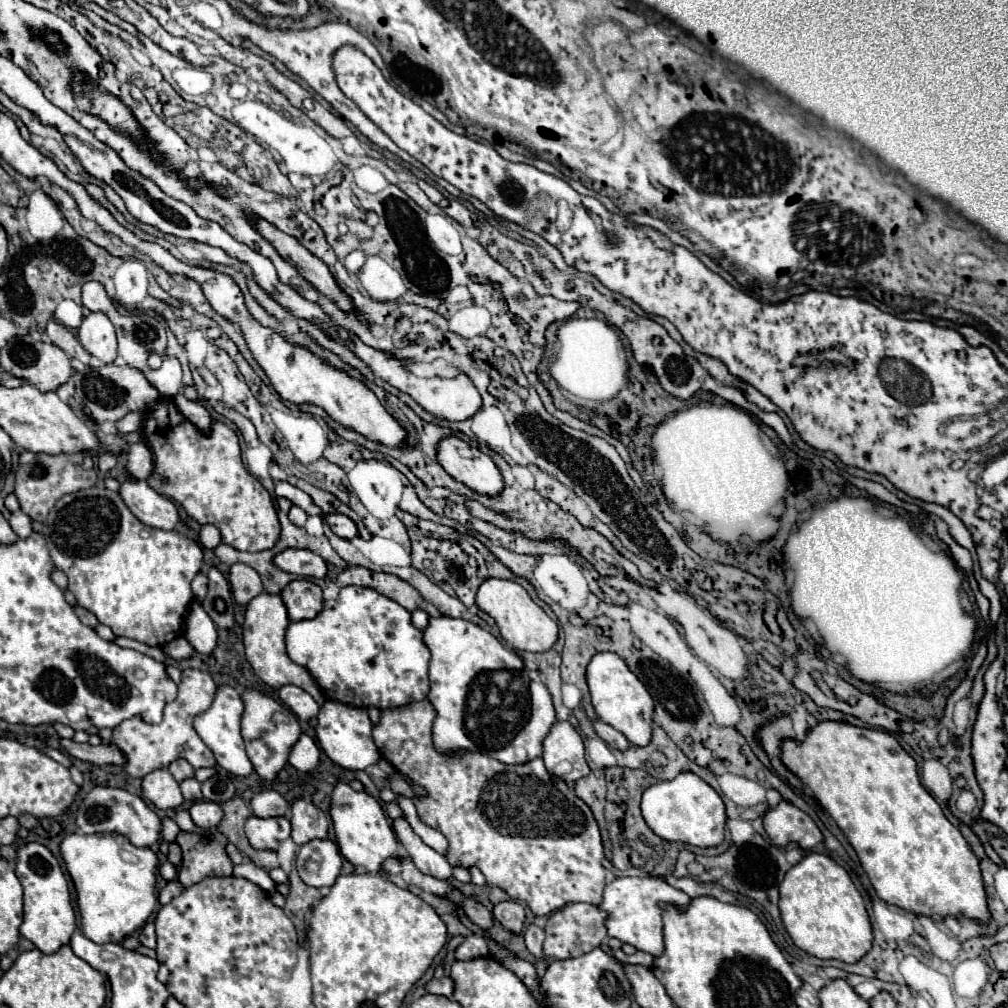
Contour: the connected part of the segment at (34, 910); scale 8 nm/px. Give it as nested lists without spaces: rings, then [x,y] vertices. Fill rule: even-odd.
[[[25,843],[17,849],[17,865],[15,875],[19,877],[23,891],[25,891],[25,913],[23,913],[23,925],[21,935],[35,943],[37,949],[43,953],[55,953],[61,945],[69,943],[77,923],[75,923],[75,911],[71,905],[71,893],[67,877],[61,871],[59,861],[51,853],[49,847],[43,843]]]

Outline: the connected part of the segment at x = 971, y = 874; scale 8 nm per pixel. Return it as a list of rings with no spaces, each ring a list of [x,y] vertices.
[[[821,721],[811,727],[803,741],[783,741],[783,765],[793,771],[815,795],[821,807],[845,831],[859,855],[877,895],[915,915],[965,915],[979,923],[989,919],[979,861],[955,825],[947,821],[939,803],[921,785],[915,759],[899,741],[881,729],[853,727],[841,721]]]

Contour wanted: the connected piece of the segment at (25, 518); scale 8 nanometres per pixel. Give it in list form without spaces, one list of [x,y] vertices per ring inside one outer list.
[[[21,509],[13,511],[13,515],[11,515],[9,523],[11,523],[11,529],[13,529],[13,531],[15,531],[21,539],[25,539],[25,537],[29,537],[29,535],[33,533],[33,527],[31,527],[31,517],[29,517],[27,513],[23,513]]]

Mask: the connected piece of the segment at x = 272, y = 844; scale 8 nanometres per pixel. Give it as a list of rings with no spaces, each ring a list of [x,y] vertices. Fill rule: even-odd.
[[[251,815],[245,823],[245,833],[249,843],[255,849],[269,849],[275,851],[279,843],[291,837],[291,823],[285,817],[255,817]]]

